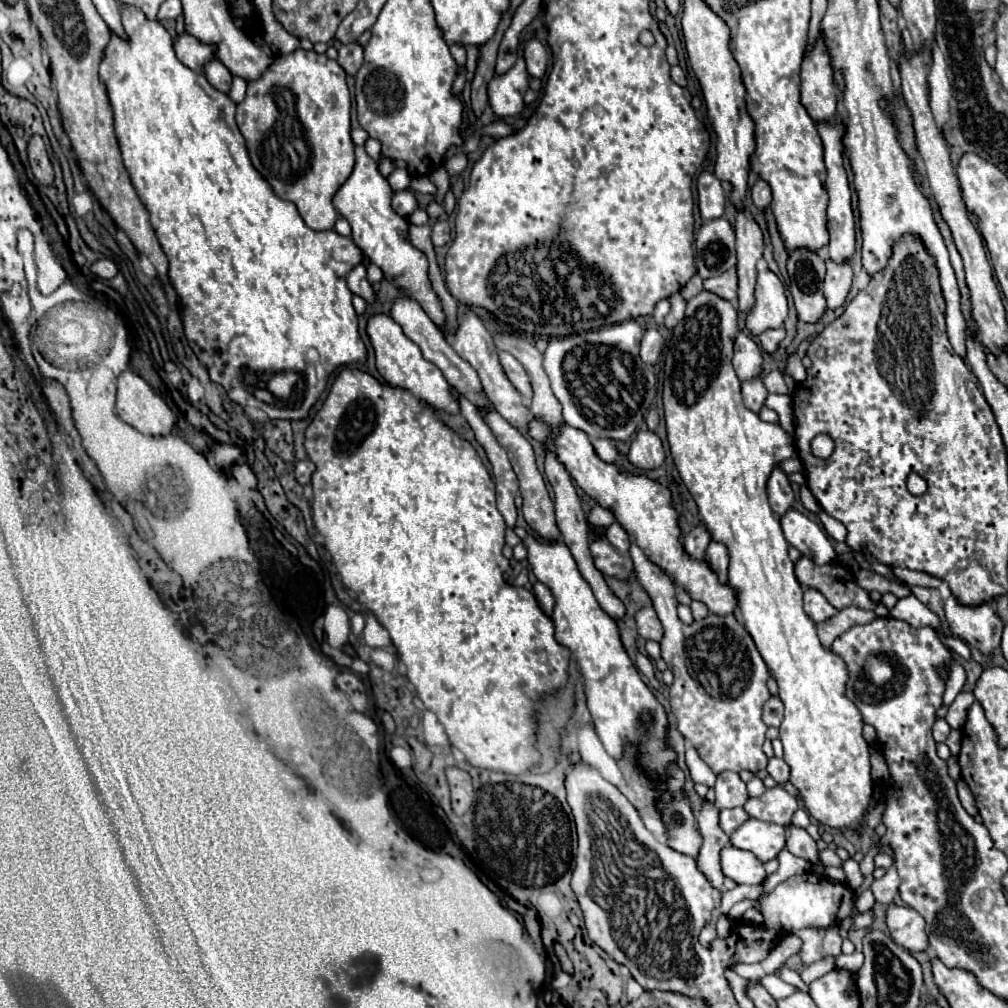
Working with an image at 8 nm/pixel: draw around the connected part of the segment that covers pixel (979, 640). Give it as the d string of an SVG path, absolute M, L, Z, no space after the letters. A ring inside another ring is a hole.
M954 596L944 606L950 630L958 634L966 644L978 648L982 654L990 654L1000 646L1004 622L996 616L992 606L962 606Z

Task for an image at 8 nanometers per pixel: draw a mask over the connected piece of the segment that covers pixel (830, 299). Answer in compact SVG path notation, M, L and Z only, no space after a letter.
M826 260L826 280L824 280L824 296L830 310L836 310L844 304L848 290L852 284L852 268L848 262L836 264Z

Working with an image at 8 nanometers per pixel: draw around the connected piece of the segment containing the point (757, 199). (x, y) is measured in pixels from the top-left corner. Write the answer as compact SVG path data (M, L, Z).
M758 180L752 186L752 202L760 210L764 210L766 206L770 206L770 202L772 202L772 190L770 190L770 186L764 180Z

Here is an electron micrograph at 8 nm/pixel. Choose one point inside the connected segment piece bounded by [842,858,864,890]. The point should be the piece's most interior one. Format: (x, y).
(854, 877)

